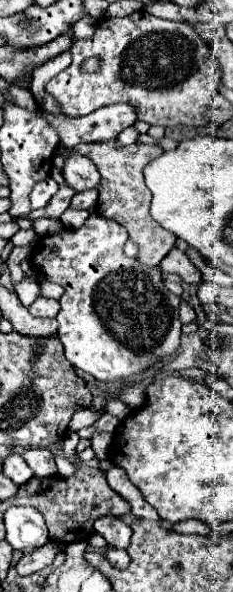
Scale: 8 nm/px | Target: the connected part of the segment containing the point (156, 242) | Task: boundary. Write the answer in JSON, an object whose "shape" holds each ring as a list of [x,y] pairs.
{"shape":[[[116,141],[106,143],[82,143],[76,145],[69,155],[86,155],[100,171],[100,185],[98,185],[98,205],[96,211],[108,219],[118,221],[130,235],[130,239],[138,245],[138,261],[144,265],[156,267],[166,253],[174,247],[176,237],[162,229],[152,217],[150,217],[150,189],[144,183],[142,169],[162,153],[162,147],[158,145],[130,145],[122,147],[116,145]]]}

